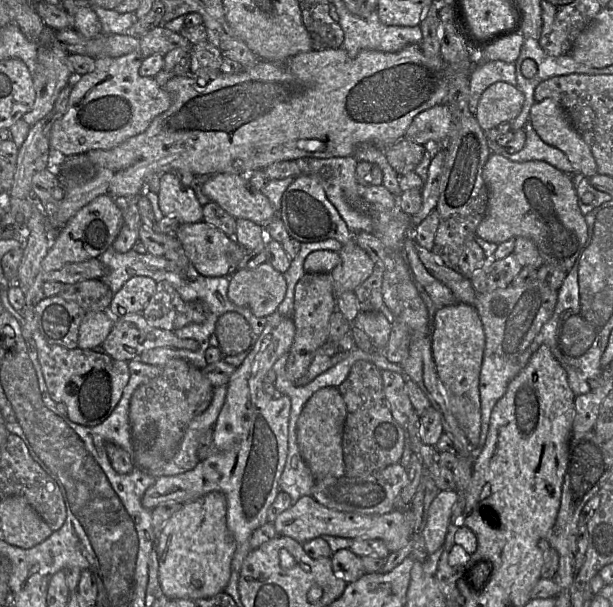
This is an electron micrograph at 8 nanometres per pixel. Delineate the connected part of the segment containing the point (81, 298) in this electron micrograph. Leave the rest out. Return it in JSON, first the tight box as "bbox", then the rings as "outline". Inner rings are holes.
{"bbox":[58,280,114,313],"outline":[[[101,280],[64,284],[58,295],[65,300],[76,302],[86,313],[109,310],[114,296]]]}

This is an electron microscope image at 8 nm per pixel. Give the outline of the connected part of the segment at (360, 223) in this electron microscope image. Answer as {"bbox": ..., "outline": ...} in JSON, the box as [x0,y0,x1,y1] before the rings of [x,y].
{"bbox":[296,157,374,235],"outline":[[[353,157],[301,158],[297,159],[296,163],[300,168],[299,175],[308,175],[316,179],[322,186],[327,199],[338,211],[353,235],[358,232],[372,233],[374,226],[368,213],[359,213],[350,205],[350,201],[359,199],[359,184],[355,175],[358,163],[356,159]]]}

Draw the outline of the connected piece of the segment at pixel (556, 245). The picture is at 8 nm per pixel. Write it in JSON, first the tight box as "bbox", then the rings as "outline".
{"bbox":[477,153,588,273],"outline":[[[492,153],[487,160],[482,175],[488,189],[488,205],[486,214],[477,227],[477,236],[497,245],[511,238],[528,238],[536,245],[545,264],[568,273],[588,238],[588,225],[579,208],[577,191],[571,175],[544,161],[514,162],[496,153]]]}

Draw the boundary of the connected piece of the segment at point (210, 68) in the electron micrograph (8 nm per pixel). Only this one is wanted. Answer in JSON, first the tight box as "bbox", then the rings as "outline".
{"bbox":[189,40,221,86],"outline":[[[207,40],[191,45],[189,55],[191,73],[198,78],[199,86],[205,86],[221,73],[221,52]]]}

